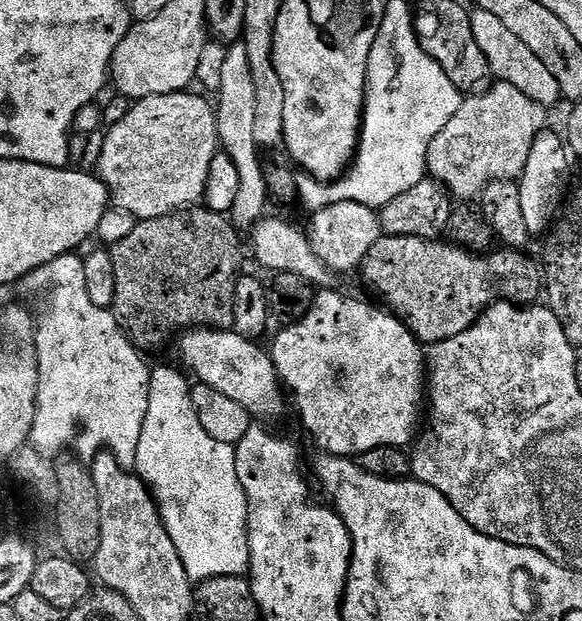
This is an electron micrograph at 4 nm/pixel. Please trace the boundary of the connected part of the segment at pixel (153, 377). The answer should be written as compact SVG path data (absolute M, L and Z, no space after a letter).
M156 367L150 371L147 416L143 418L143 432L139 434L135 472L157 503L163 526L167 534L171 534L171 542L175 542L175 550L190 581L223 575L244 577L249 571L249 507L243 486L239 486L239 474L235 474L237 450L234 445L211 438L211 434L203 430L195 414L190 381L186 373L181 372Z

